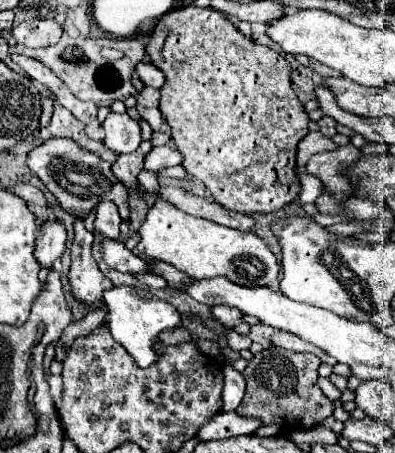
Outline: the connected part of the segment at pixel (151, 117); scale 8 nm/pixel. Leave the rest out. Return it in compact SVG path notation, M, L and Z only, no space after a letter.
M139 103L135 105L135 109L137 109L137 111L139 111L139 115L141 115L149 125L151 125L151 129L153 129L153 131L159 131L159 129L161 129L163 115L161 115L161 111L159 111L159 109L155 109L155 107L153 107L153 109L147 109L147 107L139 105Z

